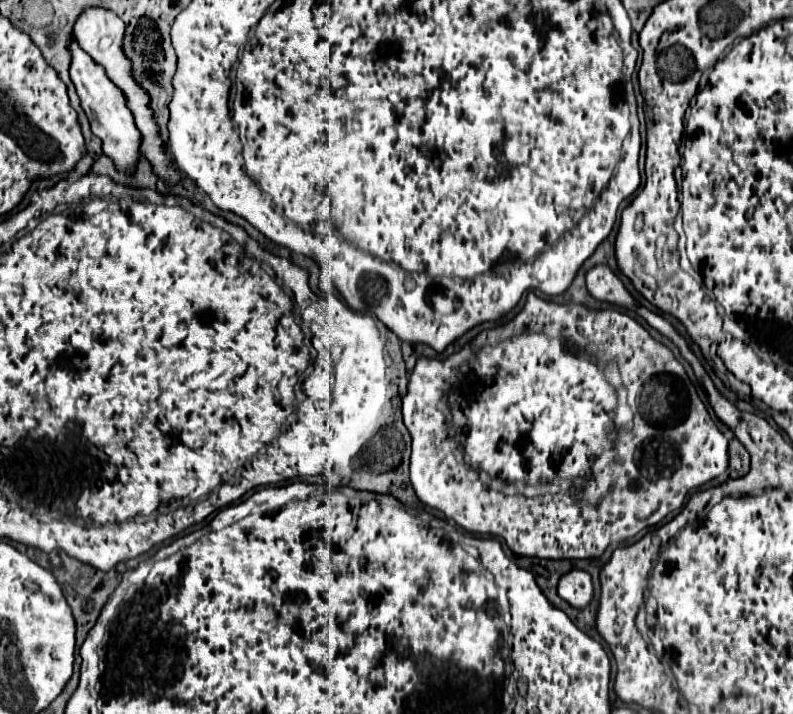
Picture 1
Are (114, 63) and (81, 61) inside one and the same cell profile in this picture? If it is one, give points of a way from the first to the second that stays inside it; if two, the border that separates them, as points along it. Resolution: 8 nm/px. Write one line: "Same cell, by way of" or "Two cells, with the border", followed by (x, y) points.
Two cells, with the border (78, 42), (81, 49), (88, 52), (92, 56), (93, 61), (99, 62), (105, 68), (105, 73), (108, 73), (112, 82), (116, 83)

